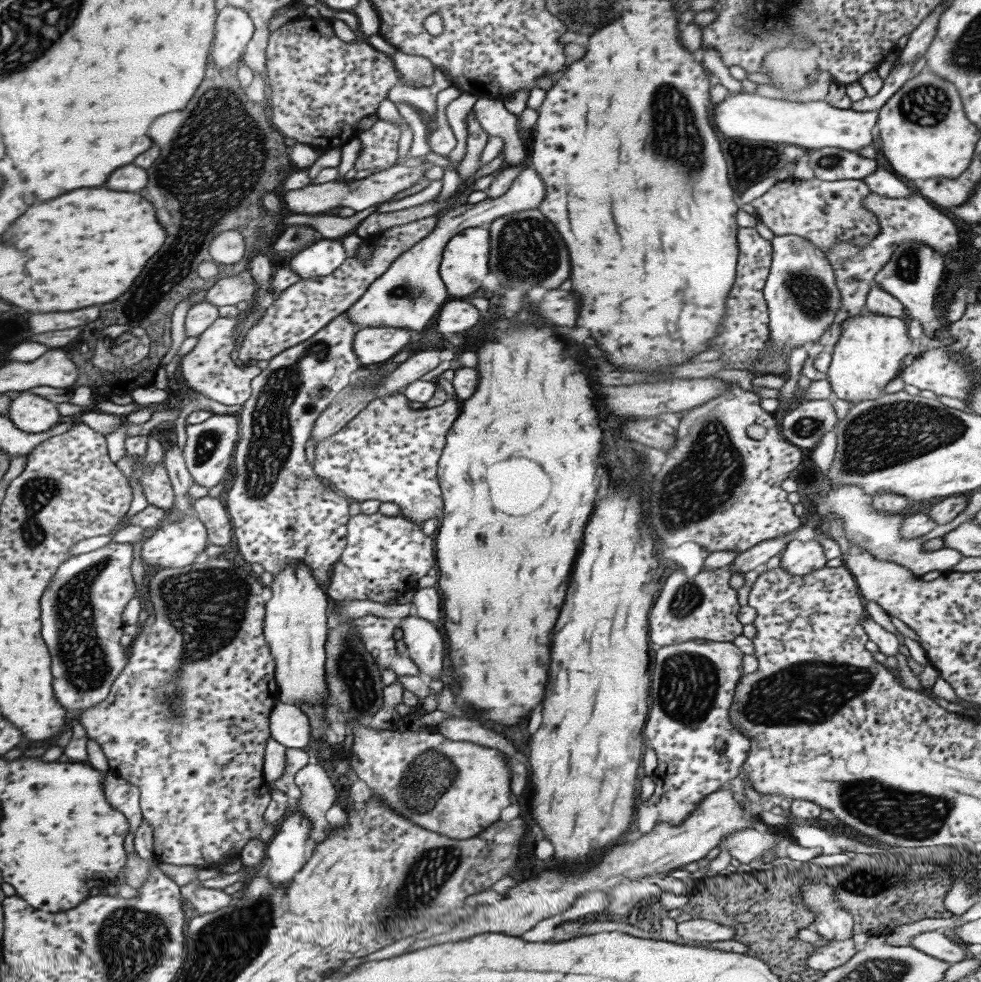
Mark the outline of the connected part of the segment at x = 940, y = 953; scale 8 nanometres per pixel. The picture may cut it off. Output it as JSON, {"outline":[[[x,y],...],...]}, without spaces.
{"outline":[[[945,930],[940,932],[923,932],[911,938],[909,942],[915,950],[931,956],[943,962],[954,963],[965,959],[963,948],[959,948],[957,944],[953,944],[951,939],[948,940],[948,935]]]}

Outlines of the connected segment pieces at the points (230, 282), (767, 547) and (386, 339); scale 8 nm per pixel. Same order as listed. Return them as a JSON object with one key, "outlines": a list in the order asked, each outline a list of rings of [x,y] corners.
{"outlines":[[[[241,266],[241,271],[235,276],[218,279],[205,292],[205,302],[215,307],[234,306],[238,302],[250,303],[254,299],[256,286],[247,268]]],[[[777,536],[772,540],[761,542],[751,549],[745,550],[744,552],[738,553],[733,561],[731,561],[730,574],[738,572],[744,574],[749,570],[759,569],[764,566],[765,562],[775,556],[778,552],[782,552],[785,548],[787,541],[782,542],[781,538],[785,536]]],[[[397,328],[359,329],[352,339],[353,352],[363,368],[390,360],[409,342],[409,331]]]]}

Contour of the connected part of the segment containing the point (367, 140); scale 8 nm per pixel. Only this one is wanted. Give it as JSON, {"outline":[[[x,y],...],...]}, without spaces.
{"outline":[[[379,120],[358,135],[361,151],[355,158],[355,170],[385,170],[397,162],[397,140],[401,132],[393,122]]]}

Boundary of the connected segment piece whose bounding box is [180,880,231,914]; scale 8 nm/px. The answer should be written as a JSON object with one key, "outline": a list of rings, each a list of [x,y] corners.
{"outline":[[[197,880],[180,886],[180,896],[189,900],[189,904],[200,914],[221,910],[221,908],[229,906],[229,902],[231,902],[230,894],[226,894],[222,890],[200,887]]]}

